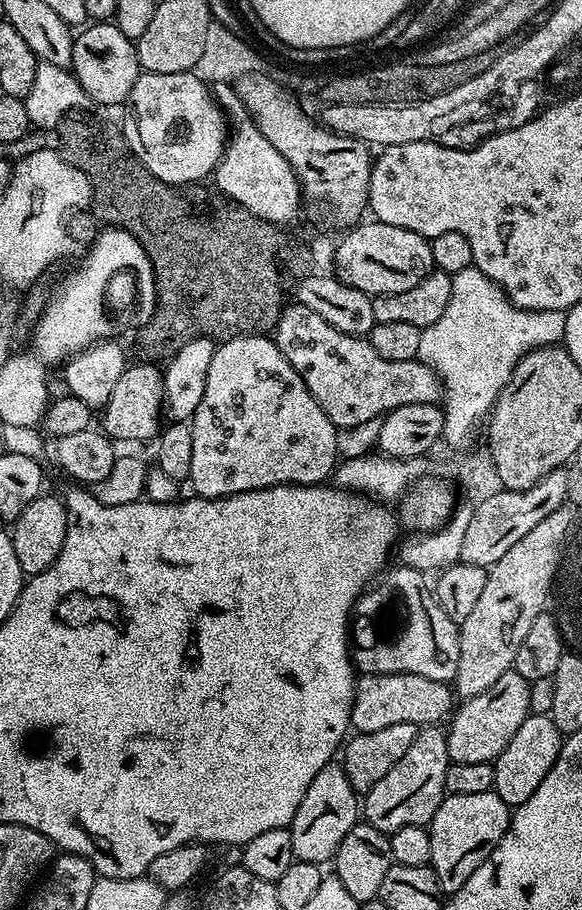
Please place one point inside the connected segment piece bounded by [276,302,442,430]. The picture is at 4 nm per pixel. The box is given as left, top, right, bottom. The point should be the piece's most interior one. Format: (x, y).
(352, 382)

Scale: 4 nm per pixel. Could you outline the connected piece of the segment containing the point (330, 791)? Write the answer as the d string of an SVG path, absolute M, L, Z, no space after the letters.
M333 762L326 765L310 782L310 790L306 790L306 798L302 798L302 806L298 806L298 814L294 814L290 831L294 842L296 860L311 864L327 865L336 855L338 846L342 846L342 838L350 834L350 830L358 822L358 796L353 792L350 782L344 777L343 767Z

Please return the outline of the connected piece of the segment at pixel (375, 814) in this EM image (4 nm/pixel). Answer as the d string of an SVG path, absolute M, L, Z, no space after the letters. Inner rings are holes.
M424 726L417 731L406 754L390 766L388 773L363 797L362 816L370 825L385 834L402 830L402 826L428 825L446 795L446 770L449 766L448 737L440 726Z

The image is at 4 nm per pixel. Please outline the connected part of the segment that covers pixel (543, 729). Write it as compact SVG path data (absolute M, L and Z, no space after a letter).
M528 715L522 722L522 726L518 726L514 738L510 738L506 750L502 750L502 754L494 762L492 786L498 794L498 798L502 798L502 802L506 802L510 806L526 802L526 798L530 798L530 794L534 794L534 790L538 790L542 778L546 778L546 774L550 774L560 753L561 743L562 733L558 730L558 726L554 726L551 715Z

